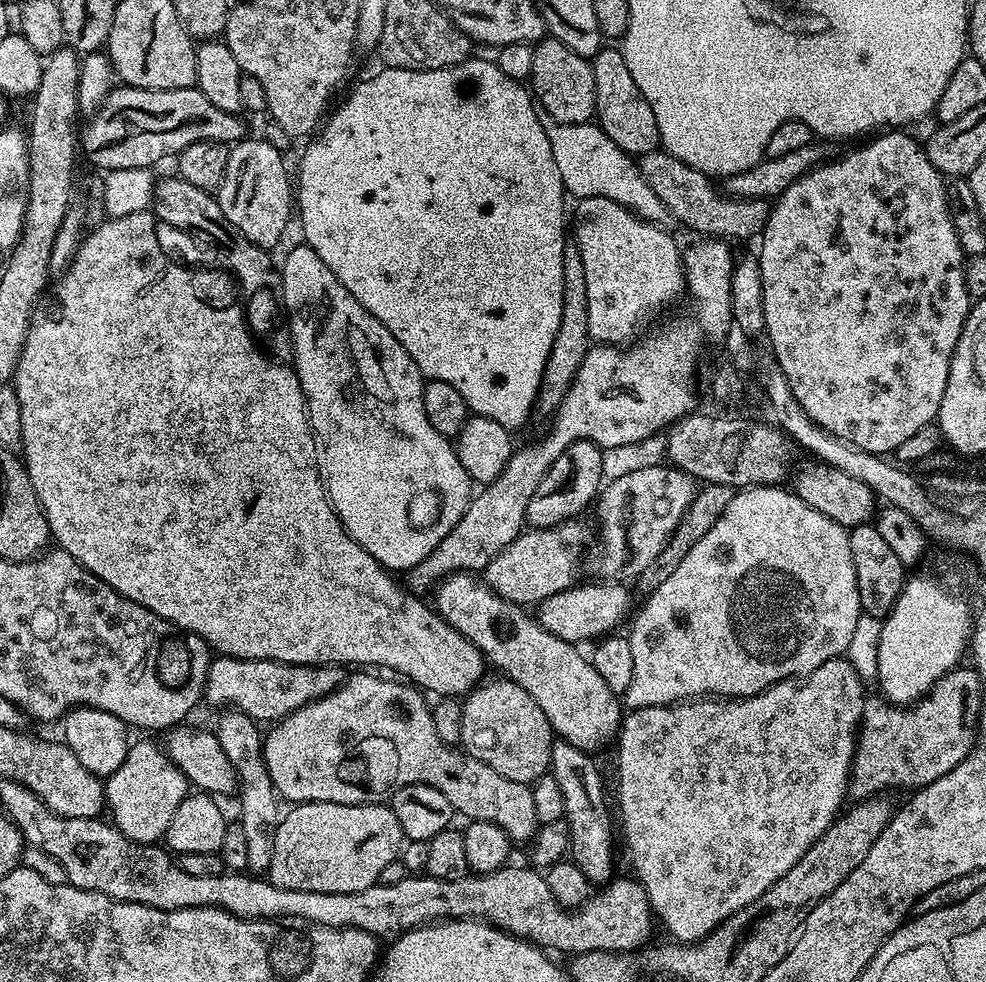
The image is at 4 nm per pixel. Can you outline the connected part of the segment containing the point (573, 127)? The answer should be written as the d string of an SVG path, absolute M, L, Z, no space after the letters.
M534 103L534 115L538 117L538 122L542 122L546 138L550 138L550 150L554 153L558 174L562 174L564 191L569 197L610 198L652 224L664 226L669 223L670 217L666 206L662 206L662 198L658 198L658 194L654 194L654 190L646 186L639 163L620 149L600 127L592 122L563 124L550 118L550 114L546 114L546 106L538 103Z

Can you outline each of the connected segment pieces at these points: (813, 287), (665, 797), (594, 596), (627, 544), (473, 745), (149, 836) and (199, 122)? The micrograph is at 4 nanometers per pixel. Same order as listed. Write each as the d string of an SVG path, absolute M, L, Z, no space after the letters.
M885 131L877 135L880 136L877 140L872 140L837 160L829 159L800 176L798 182L775 197L768 213L768 221L758 240L766 340L772 343L771 355L775 356L780 372L786 374L786 382L790 384L794 398L798 398L802 410L806 410L806 414L810 414L810 418L818 426L838 438L849 440L864 452L877 454L895 453L896 448L906 442L906 438L911 438L917 430L922 430L922 426L933 423L939 417L942 398L946 394L950 362L970 307L970 297L964 285L966 257L954 230L946 177L930 162L921 141L916 141L904 132L907 131Z
M837 658L830 662L822 662L822 666L818 666L818 670L809 672L807 677L797 682L795 679L784 680L781 684L775 684L767 688L765 692L760 692L756 696L742 696L739 698L693 698L687 702L677 702L674 704L659 704L658 706L650 706L649 708L633 708L623 717L623 721L619 728L618 744L620 740L620 749L616 752L616 776L620 779L620 785L617 786L616 792L620 795L620 816L618 812L618 820L624 823L624 840L628 843L628 852L632 855L632 868L635 879L639 880L644 887L644 894L648 897L649 907L652 909L655 919L664 923L664 928L669 932L673 941L681 944L694 944L697 940L711 934L717 926L729 920L738 910L742 910L746 906L750 906L750 902L754 902L762 894L766 894L766 890L770 890L770 886L774 886L774 882L778 882L778 878L782 878L782 874L786 874L786 870L790 870L790 866L794 866L794 862L798 862L798 858L802 858L802 854L806 854L806 850L810 850L810 846L814 846L814 842L818 842L818 838L822 838L822 834L832 824L833 820L840 815L845 807L846 797L850 792L850 777L852 775L852 759L856 753L856 737L860 726L860 719L864 713L864 702L866 693L864 693L864 684L860 681L857 665L851 664L846 658Z
M583 584L562 590L558 594L550 594L538 605L538 619L542 627L550 630L558 638L579 645L580 640L603 638L620 623L629 619L632 608L632 596L620 584Z
M664 464L624 472L609 479L598 493L594 509L597 518L608 524L608 568L620 576L636 578L651 567L697 494L697 481L681 468Z
M507 678L489 679L472 689L467 696L463 697L461 710L461 738L459 743L463 751L469 756L478 758L490 766L490 770L498 770L502 778L510 778L514 782L522 782L531 785L549 771L552 763L552 741L554 733L552 723L542 714L542 706L522 690L520 684Z
M140 740L129 747L126 754L126 762L114 770L112 776L107 777L104 785L104 798L107 811L112 811L111 823L126 838L130 838L139 844L156 844L163 841L168 835L170 818L174 818L174 810L189 795L190 785L187 778L172 764L172 759L164 753L163 747L152 740Z
M127 86L113 87L112 91L108 93L106 99L100 104L95 112L87 117L88 125L85 126L84 132L82 128L82 152L88 155L88 160L92 164L97 164L98 167L104 168L100 170L107 170L113 172L114 170L126 170L127 168L147 168L151 169L152 164L160 164L164 159L175 158L180 155L182 150L186 150L186 146L194 146L194 142L218 142L225 146L240 143L249 135L248 128L240 121L241 117L233 112L226 110L218 110L218 106L214 106L214 102L210 102L210 98L206 98L206 94L202 94L199 88L193 86L190 88L179 88L178 90L146 90L145 88L130 88Z

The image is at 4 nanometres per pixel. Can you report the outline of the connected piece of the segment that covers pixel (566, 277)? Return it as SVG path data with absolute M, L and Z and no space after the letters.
M568 238L564 241L564 269L562 270L562 322L558 322L558 334L554 336L554 346L550 348L550 358L546 358L546 370L542 374L540 392L536 396L537 413L541 412L545 418L555 416L558 406L566 398L574 378L578 374L578 366L582 366L582 358L586 358L590 347L590 314L586 311L588 299L586 298L586 272L582 270L582 258L575 239Z

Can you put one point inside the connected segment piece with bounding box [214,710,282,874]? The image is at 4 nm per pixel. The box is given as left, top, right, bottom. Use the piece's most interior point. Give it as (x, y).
(260, 814)

